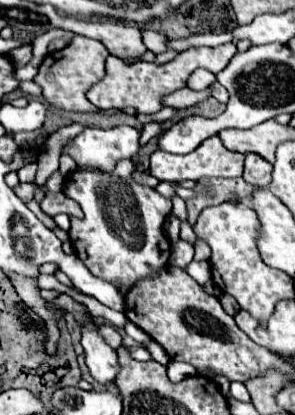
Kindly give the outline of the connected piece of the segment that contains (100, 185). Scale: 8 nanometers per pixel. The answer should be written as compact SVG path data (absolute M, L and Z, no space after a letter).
M121 159L109 173L99 169L75 169L63 185L63 193L77 201L85 213L81 221L71 219L69 229L77 257L95 277L121 283L123 293L127 293L137 279L161 269L171 253L171 243L163 233L163 223L171 213L171 201L157 189L131 179L133 173L133 159Z

